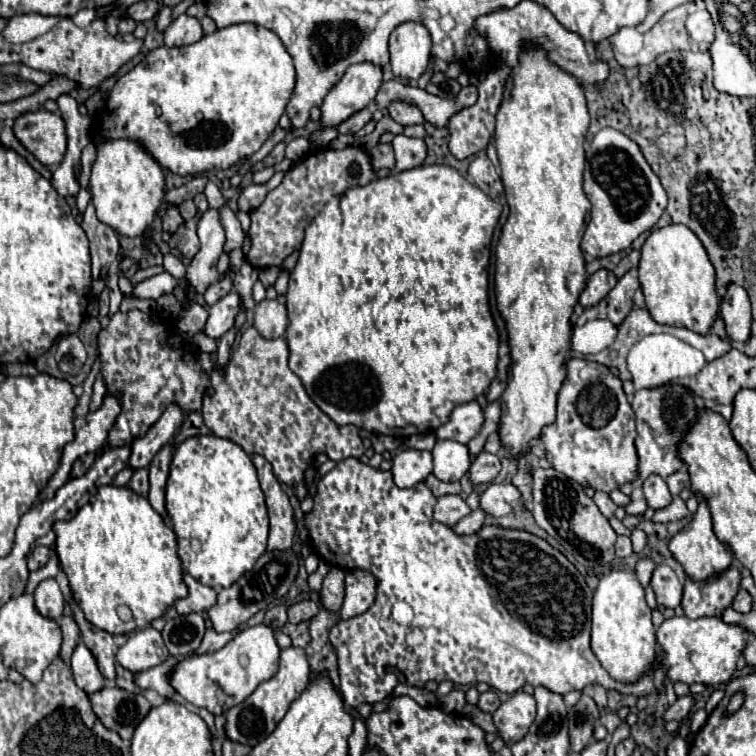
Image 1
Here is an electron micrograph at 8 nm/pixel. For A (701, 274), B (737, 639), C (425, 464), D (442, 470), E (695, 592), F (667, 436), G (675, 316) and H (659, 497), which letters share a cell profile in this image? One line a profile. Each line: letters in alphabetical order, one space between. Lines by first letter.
A G
B
C
D
E
F
H

